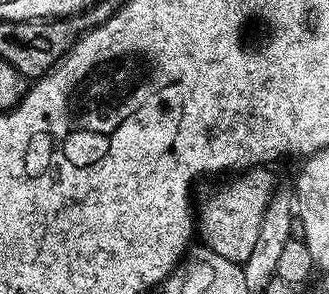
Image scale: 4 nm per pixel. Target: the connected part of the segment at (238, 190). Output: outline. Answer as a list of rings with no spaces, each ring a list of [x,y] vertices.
[[[252,167],[221,187],[197,212],[197,228],[204,245],[225,260],[242,265],[257,244],[265,208],[277,192],[277,178],[268,167]]]

